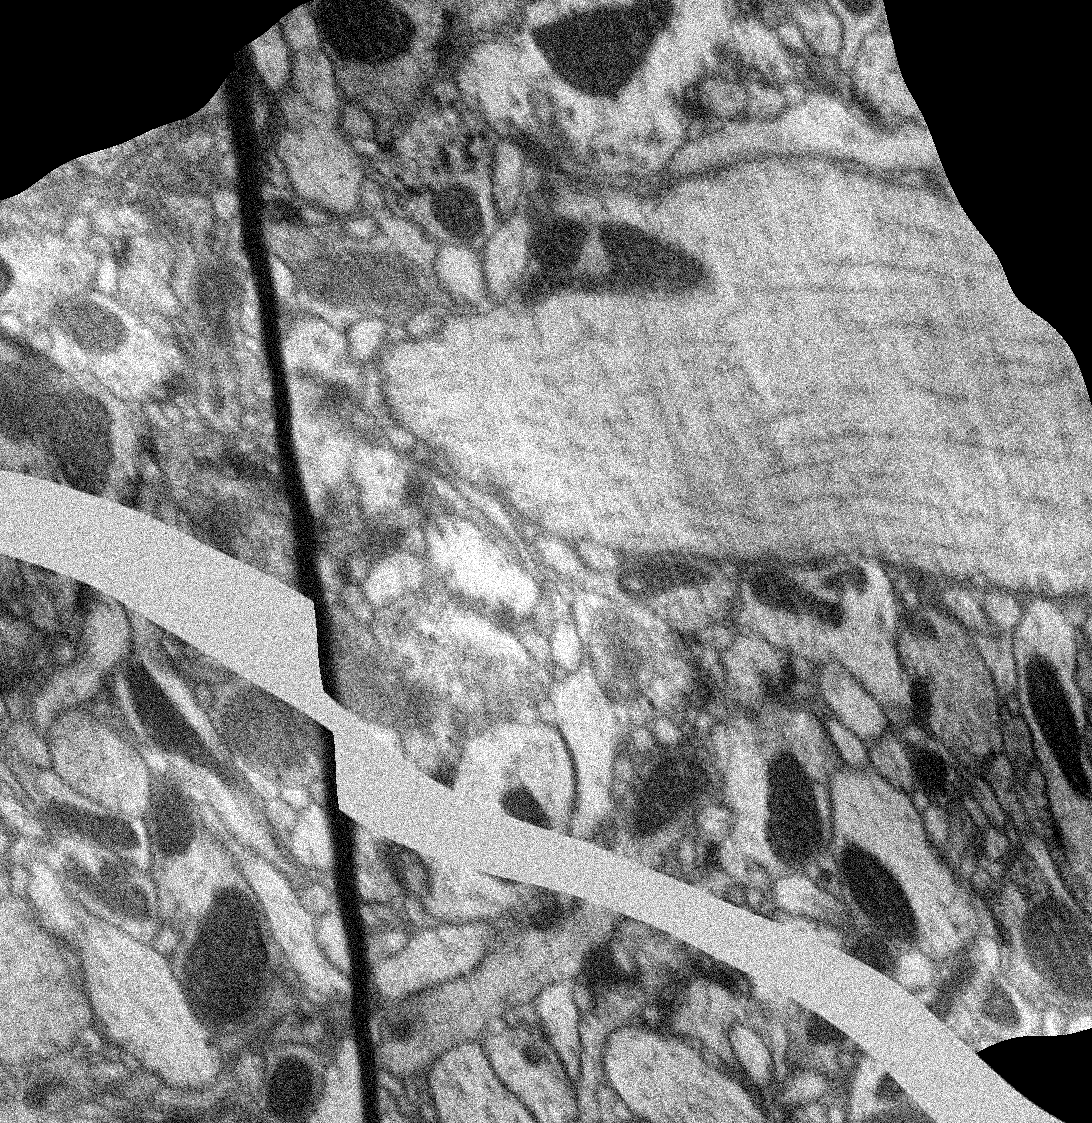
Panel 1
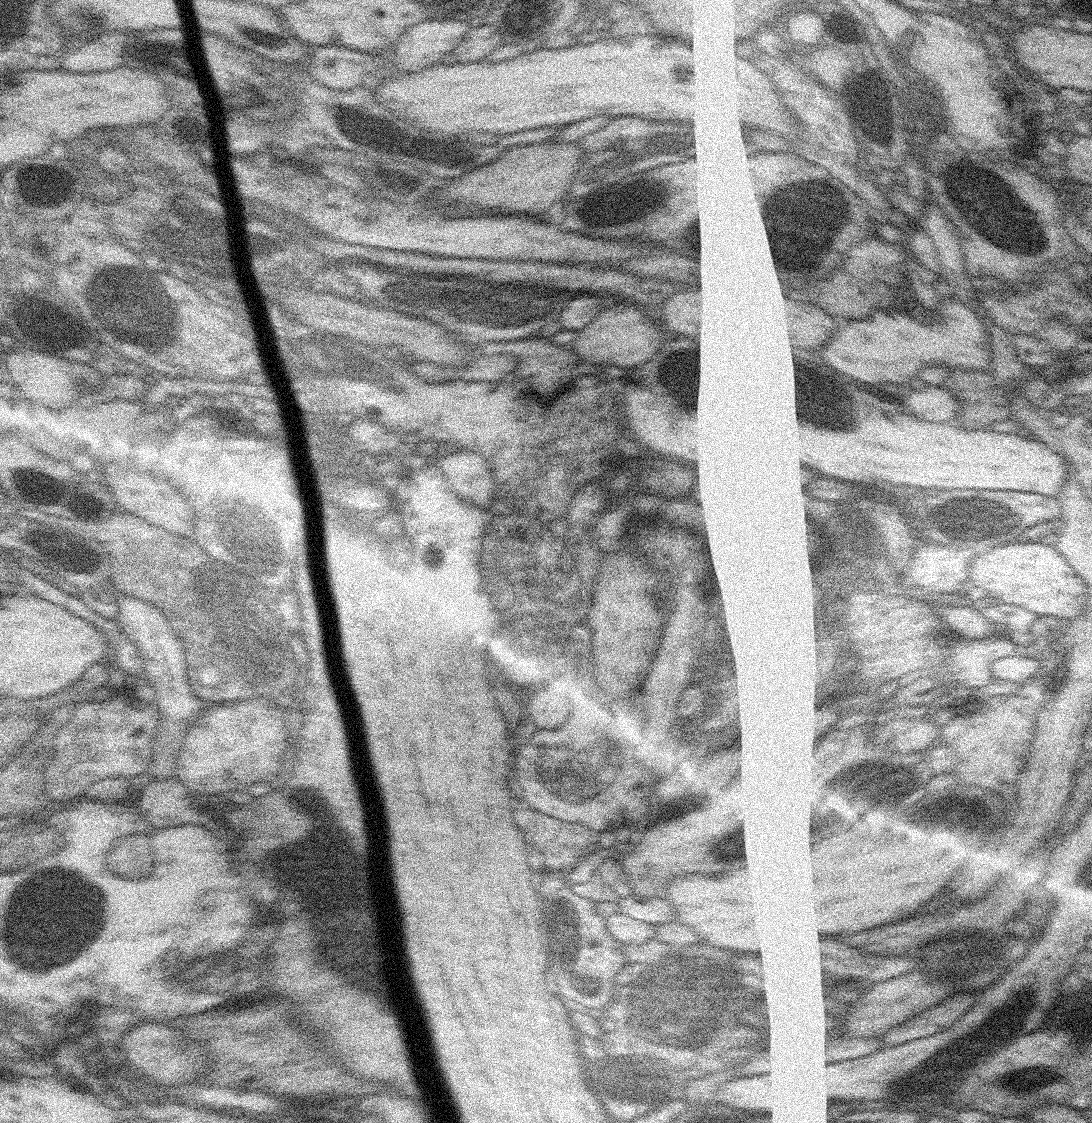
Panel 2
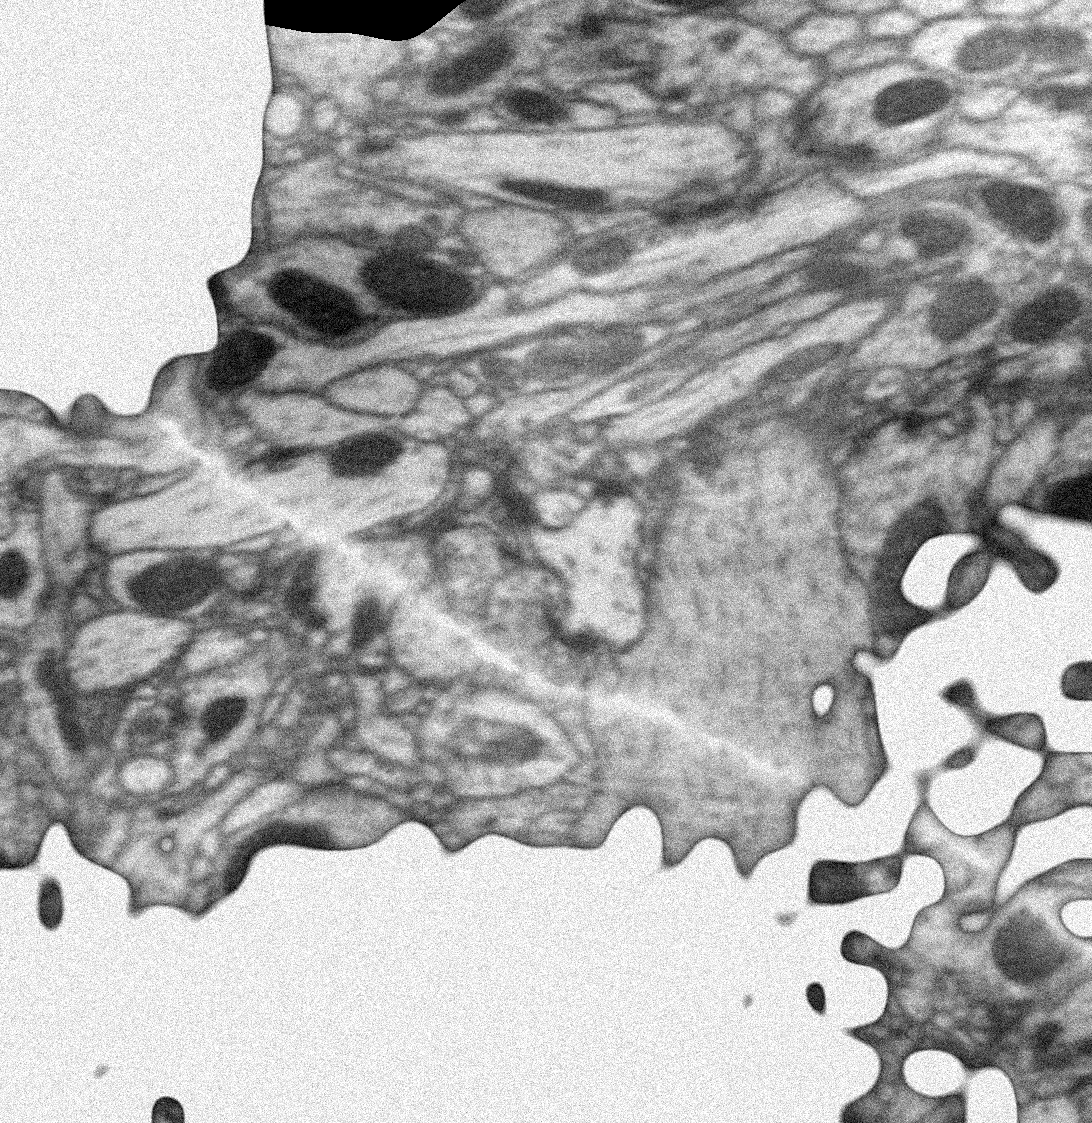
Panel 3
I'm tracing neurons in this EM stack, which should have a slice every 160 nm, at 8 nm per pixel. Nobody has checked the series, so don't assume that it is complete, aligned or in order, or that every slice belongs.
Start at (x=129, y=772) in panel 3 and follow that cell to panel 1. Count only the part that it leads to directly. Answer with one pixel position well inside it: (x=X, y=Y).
(x=749, y=1048)

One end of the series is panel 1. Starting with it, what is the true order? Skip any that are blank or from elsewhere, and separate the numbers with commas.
1, 2, 3

